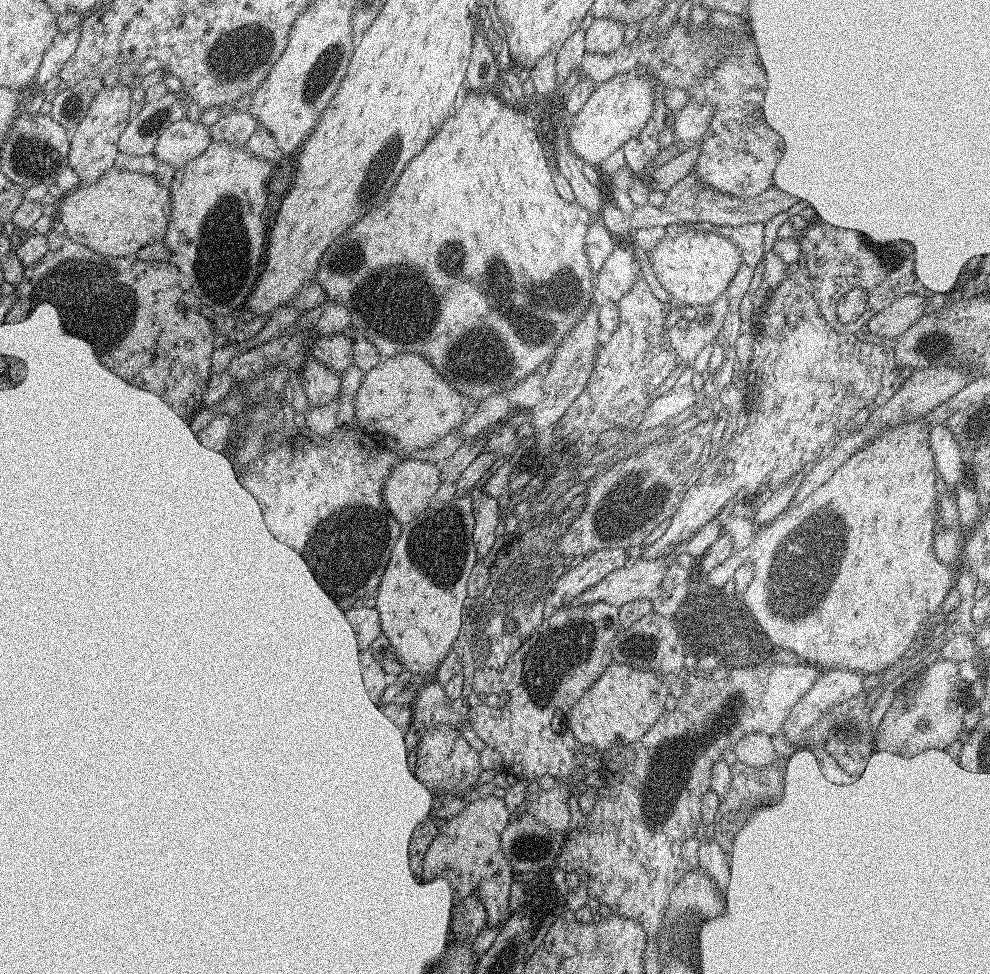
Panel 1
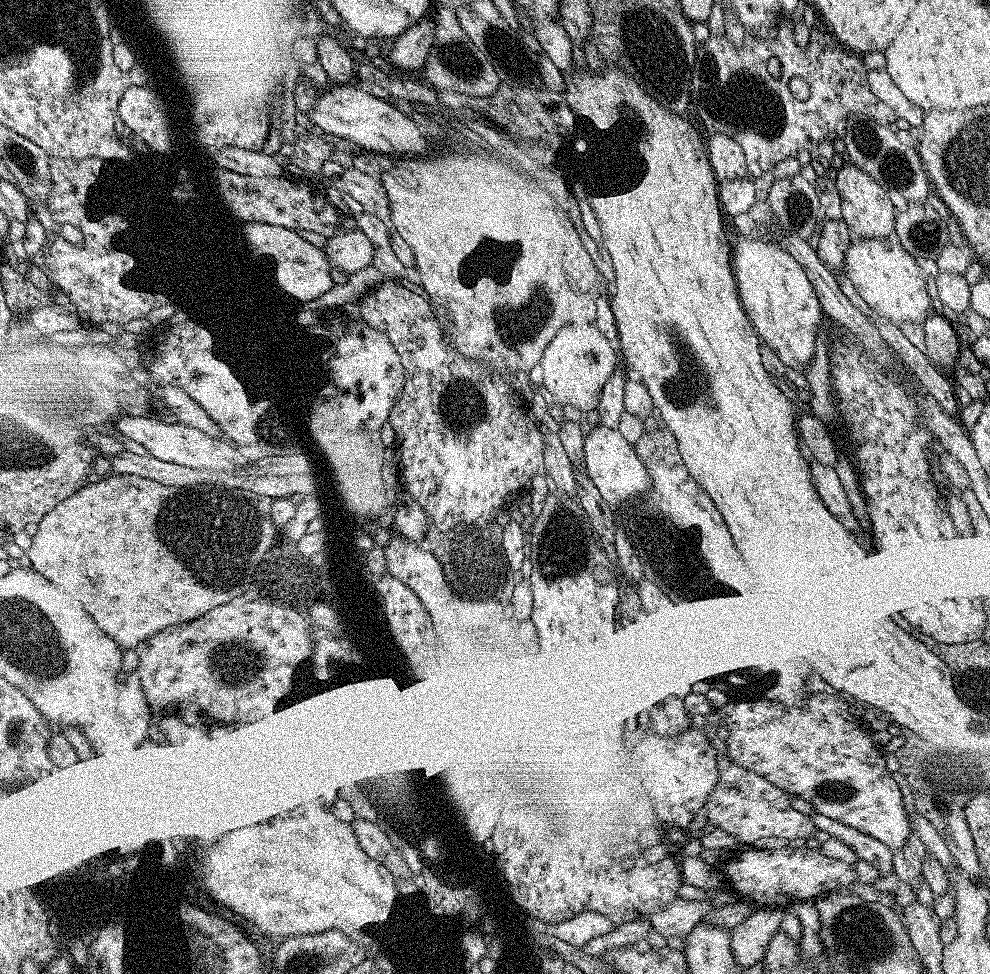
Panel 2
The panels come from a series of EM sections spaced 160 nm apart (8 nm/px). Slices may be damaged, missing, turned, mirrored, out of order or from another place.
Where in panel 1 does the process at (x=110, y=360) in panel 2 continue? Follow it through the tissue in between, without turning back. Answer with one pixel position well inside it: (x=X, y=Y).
(x=894, y=319)

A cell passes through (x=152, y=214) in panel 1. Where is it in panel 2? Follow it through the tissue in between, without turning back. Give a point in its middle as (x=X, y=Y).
(x=887, y=278)

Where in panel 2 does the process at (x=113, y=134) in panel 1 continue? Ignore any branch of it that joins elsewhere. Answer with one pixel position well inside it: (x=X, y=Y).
(x=867, y=211)

